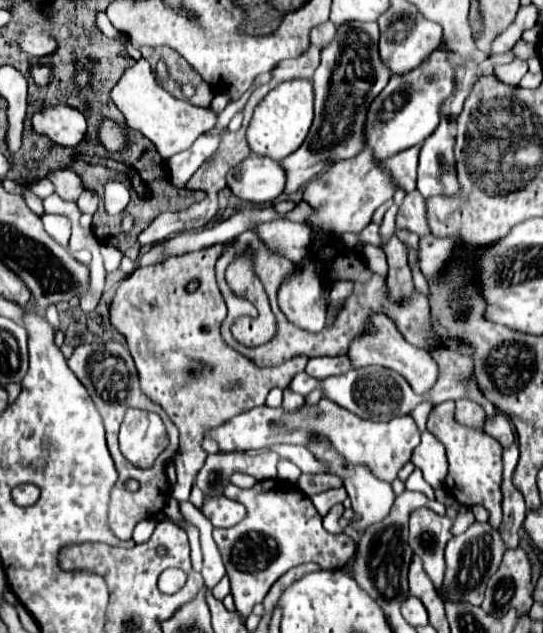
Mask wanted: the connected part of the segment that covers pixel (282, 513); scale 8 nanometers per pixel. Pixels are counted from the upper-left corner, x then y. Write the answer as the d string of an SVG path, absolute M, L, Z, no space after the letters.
M267 479L249 489L229 483L223 491L223 495L247 507L247 517L239 525L229 529L213 529L213 539L231 579L231 595L241 617L249 617L255 603L261 603L271 585L291 567L313 561L321 569L343 569L355 553L355 541L345 533L333 535L325 531L321 525L321 515L309 497L293 483Z

